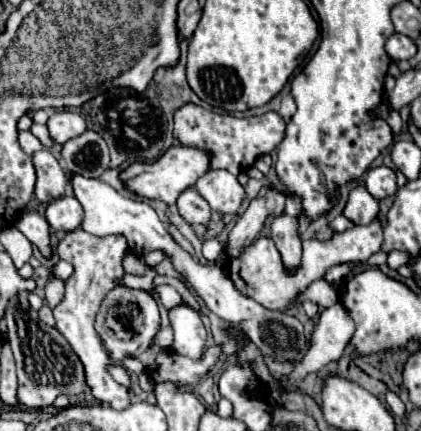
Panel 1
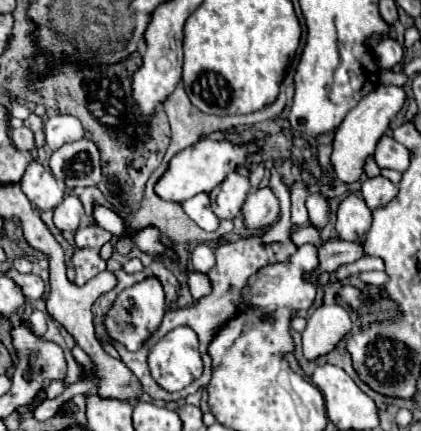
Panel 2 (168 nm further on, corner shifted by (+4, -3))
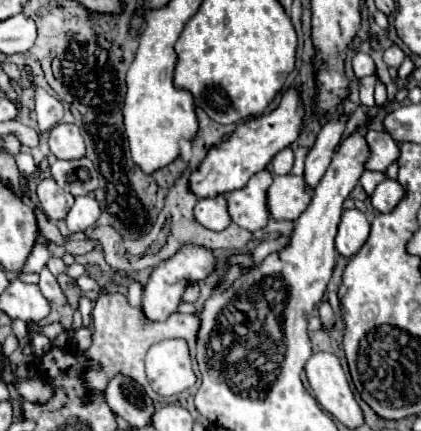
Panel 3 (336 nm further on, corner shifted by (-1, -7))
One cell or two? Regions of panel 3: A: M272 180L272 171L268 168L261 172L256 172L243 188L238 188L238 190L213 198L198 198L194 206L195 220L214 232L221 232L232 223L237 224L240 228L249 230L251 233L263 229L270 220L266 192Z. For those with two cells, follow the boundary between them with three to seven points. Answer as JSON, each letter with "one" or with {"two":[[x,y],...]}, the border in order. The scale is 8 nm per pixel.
{"A":{"two":[[224,195],[227,212],[232,222]]}}

